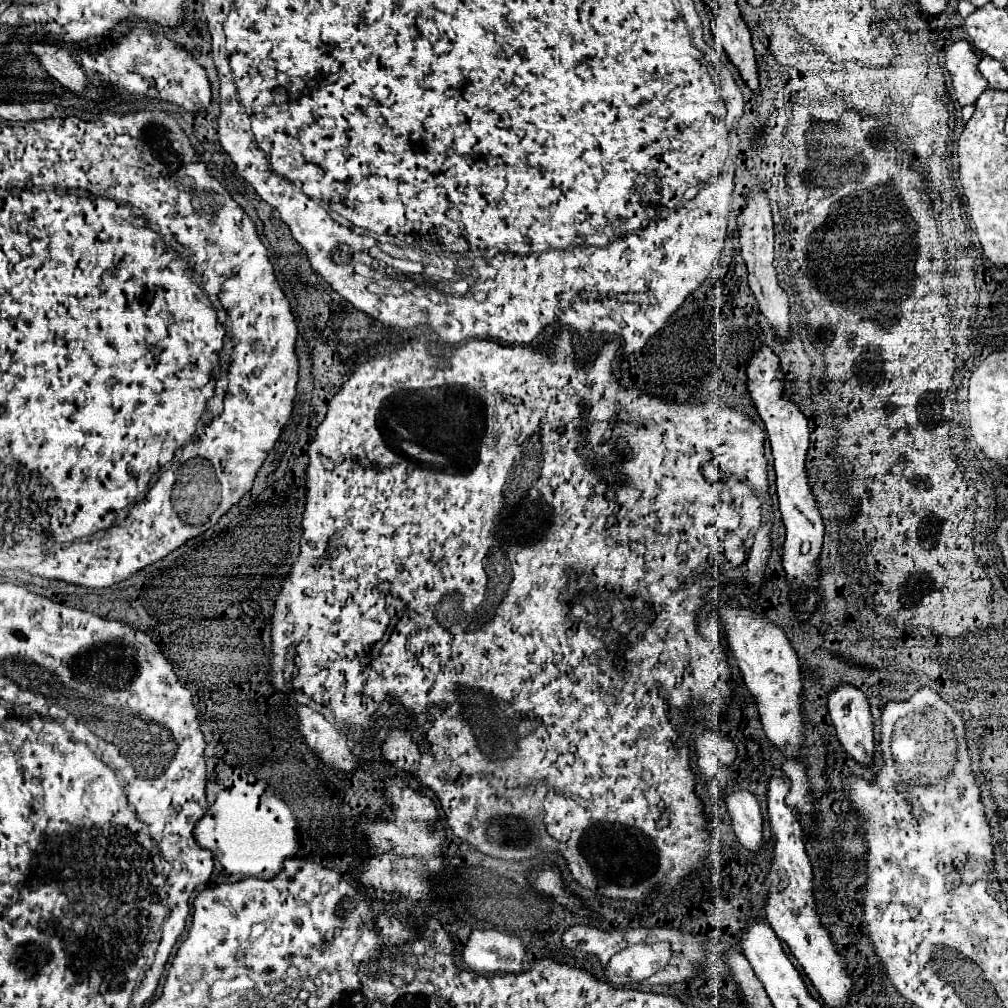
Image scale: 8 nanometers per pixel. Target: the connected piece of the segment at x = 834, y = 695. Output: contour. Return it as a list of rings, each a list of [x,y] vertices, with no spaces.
[[[839,686],[829,694],[829,714],[837,730],[837,738],[845,752],[859,764],[859,766],[869,766],[873,762],[875,754],[875,738],[873,738],[873,722],[871,722],[871,712],[869,712],[869,700],[865,694],[853,686]]]

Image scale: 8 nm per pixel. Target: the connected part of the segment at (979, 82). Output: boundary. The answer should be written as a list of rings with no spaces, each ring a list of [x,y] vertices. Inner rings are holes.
[[[959,40],[947,50],[945,60],[959,104],[961,106],[973,104],[987,88],[987,80],[977,70],[979,54],[973,52],[967,40]]]

